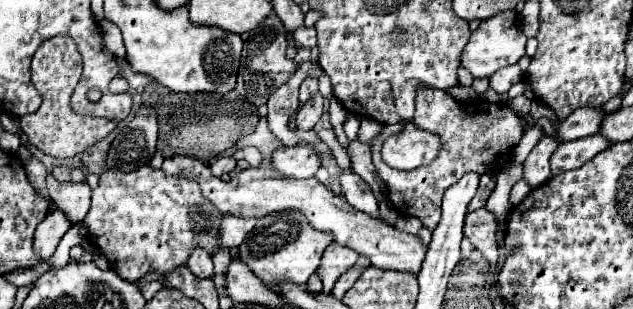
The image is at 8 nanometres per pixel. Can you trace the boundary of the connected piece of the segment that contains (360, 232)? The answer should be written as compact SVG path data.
M173 156L165 158L163 172L167 176L185 176L197 180L201 186L201 194L209 200L223 216L237 216L237 218L263 218L275 212L297 210L305 214L309 224L315 230L321 230L333 238L335 244L353 248L359 256L369 258L371 266L387 268L387 270L401 270L401 272L419 272L423 256L427 248L421 244L419 236L399 232L397 228L389 226L383 220L373 220L365 212L359 212L343 200L343 196L333 194L325 184L311 180L291 180L291 178L273 178L273 180L255 180L249 184L229 184L221 178L215 178L203 162L189 158L189 156Z

